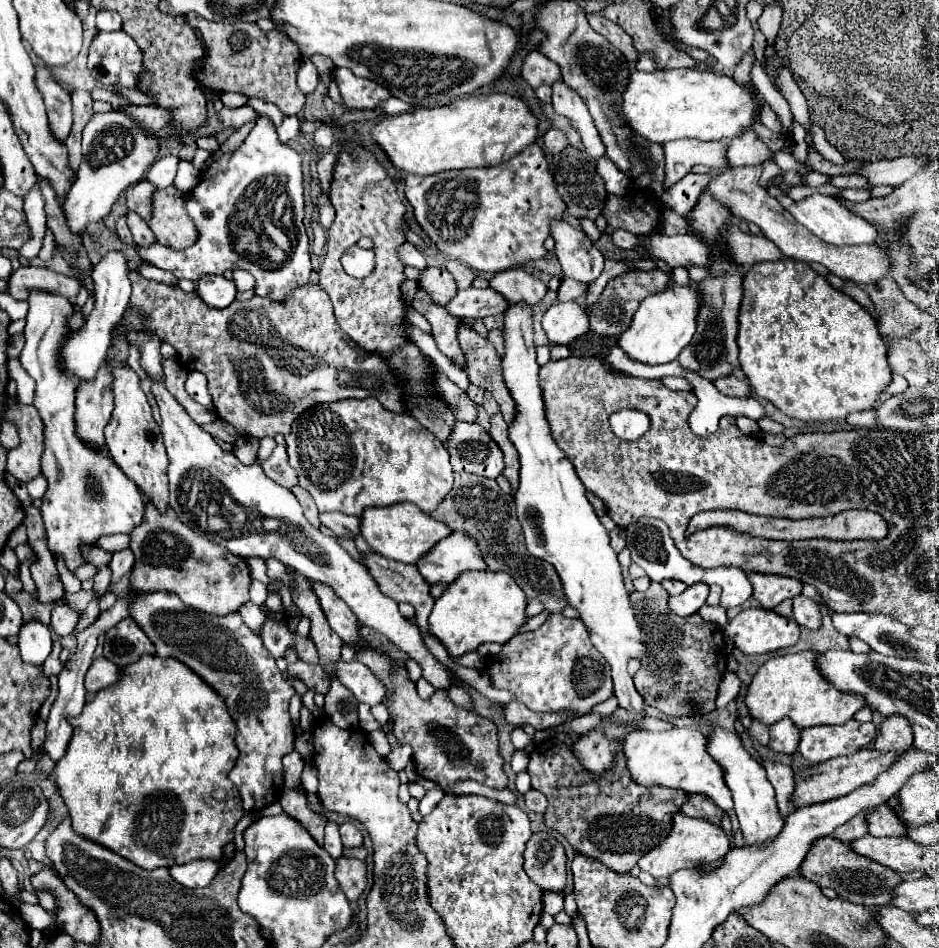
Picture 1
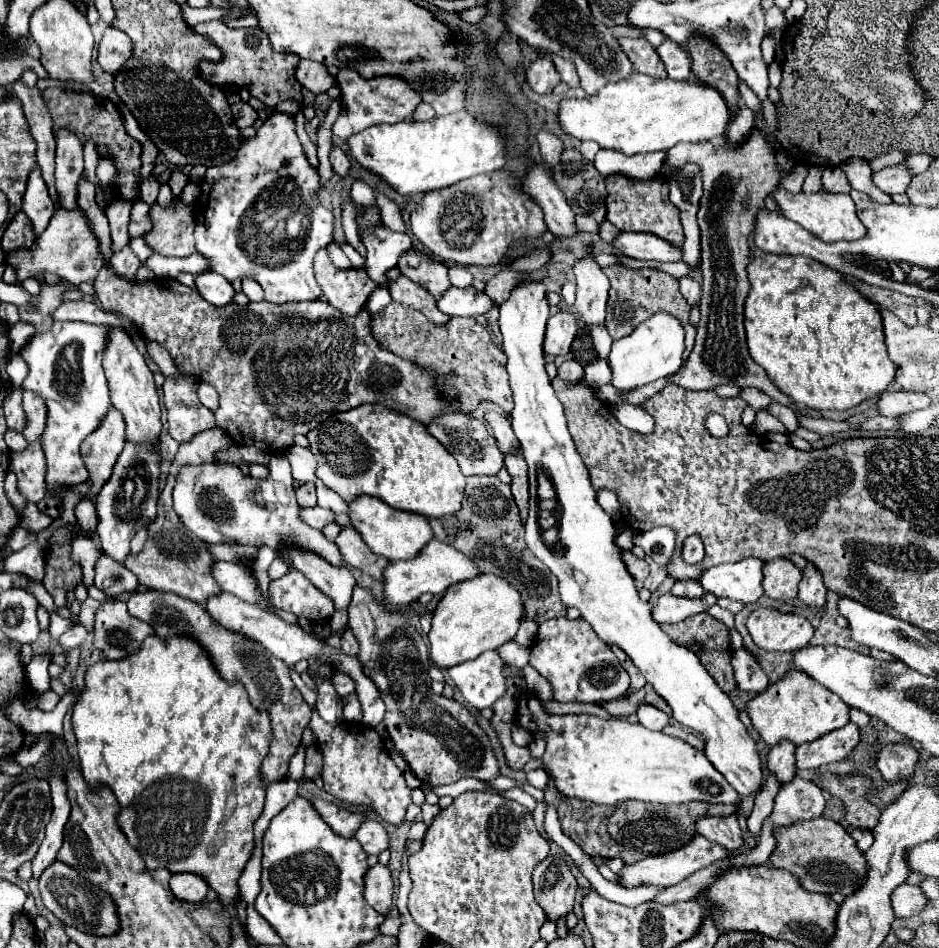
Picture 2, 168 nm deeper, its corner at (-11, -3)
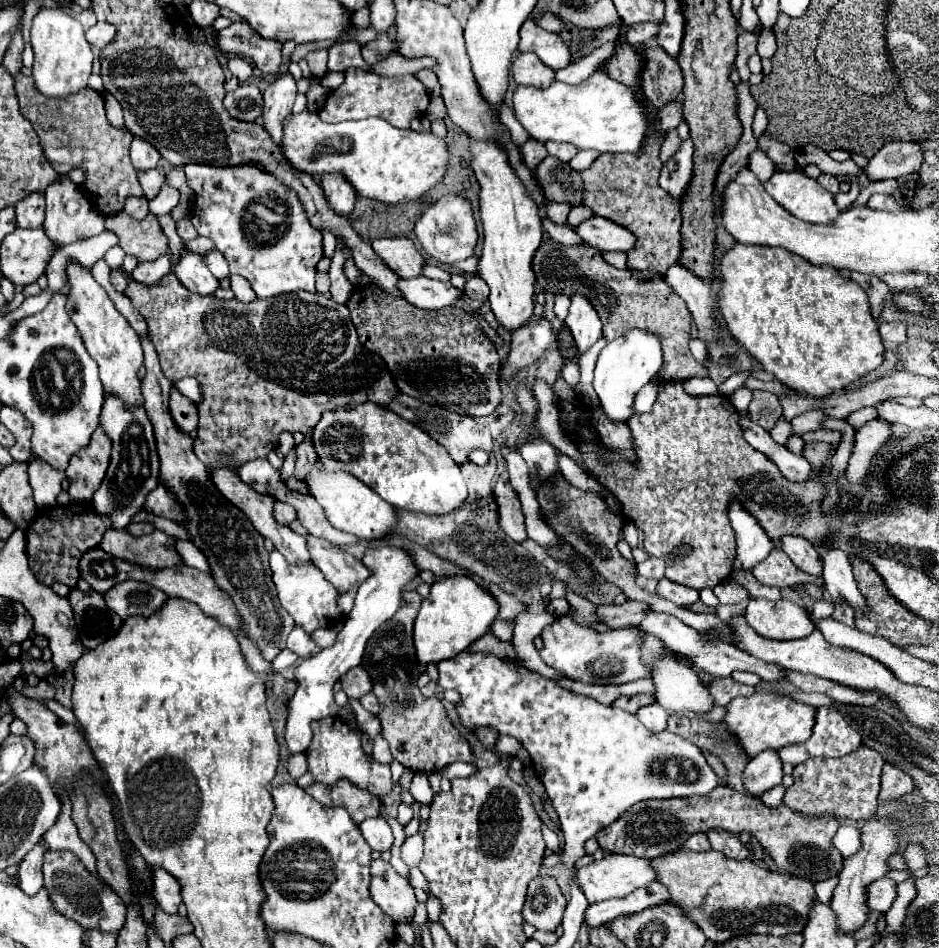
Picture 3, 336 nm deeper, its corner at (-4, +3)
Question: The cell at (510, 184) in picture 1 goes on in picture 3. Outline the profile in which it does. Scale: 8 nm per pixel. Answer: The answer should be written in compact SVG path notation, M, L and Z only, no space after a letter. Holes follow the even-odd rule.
M448 194L436 204L432 204L416 222L416 238L422 244L422 248L440 264L454 264L460 260L466 260L474 254L474 246L478 242L476 232L476 220L472 214L472 208L468 200L462 194Z

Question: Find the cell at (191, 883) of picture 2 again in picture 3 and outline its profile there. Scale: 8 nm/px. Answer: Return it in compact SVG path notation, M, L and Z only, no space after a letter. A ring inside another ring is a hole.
M158 868L154 870L154 882L152 882L152 898L156 900L156 904L168 912L168 914L176 914L178 906L182 904L182 896L180 896L180 884L176 882L176 878L172 878L166 870Z

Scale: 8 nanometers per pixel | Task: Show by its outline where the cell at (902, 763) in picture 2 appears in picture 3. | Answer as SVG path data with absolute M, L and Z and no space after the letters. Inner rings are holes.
M888 762L882 768L882 784L880 784L880 794L878 802L888 804L894 800L900 800L902 796L910 794L914 790L912 778L904 774L902 770L896 770L896 766L888 766Z

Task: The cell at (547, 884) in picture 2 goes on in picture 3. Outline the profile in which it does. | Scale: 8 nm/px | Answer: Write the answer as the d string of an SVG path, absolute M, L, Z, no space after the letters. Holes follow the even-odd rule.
M538 876L530 882L526 902L522 908L522 916L528 924L542 932L554 932L566 910L566 900L550 876Z

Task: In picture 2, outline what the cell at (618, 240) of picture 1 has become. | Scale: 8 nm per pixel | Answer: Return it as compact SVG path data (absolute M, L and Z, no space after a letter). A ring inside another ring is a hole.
M606 219L605 222L601 222L601 232L599 232L599 236L601 236L605 242L611 244L619 234L621 234L621 232L619 232L613 224L609 224Z

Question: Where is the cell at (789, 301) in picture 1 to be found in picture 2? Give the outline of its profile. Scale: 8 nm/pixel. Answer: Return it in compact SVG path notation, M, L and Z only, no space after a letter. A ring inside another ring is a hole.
M763 254L749 264L751 292L745 300L745 330L751 358L761 364L771 382L801 408L849 410L881 394L895 380L895 364L887 354L883 324L877 306L861 296L851 284L841 280L825 264L809 256Z

